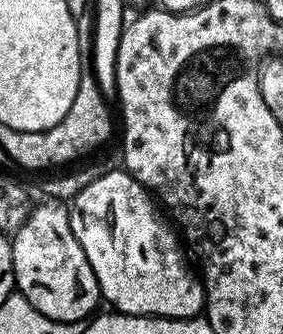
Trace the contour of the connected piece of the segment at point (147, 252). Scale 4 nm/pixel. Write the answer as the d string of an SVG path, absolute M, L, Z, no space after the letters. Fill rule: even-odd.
M116 168L92 177L89 185L70 199L69 209L73 236L77 236L77 244L81 244L85 260L89 260L93 276L97 276L102 301L108 302L112 311L146 318L197 318L204 313L207 294L203 291L202 277L193 266L191 271L180 235L161 213L151 191L144 188L132 174Z

